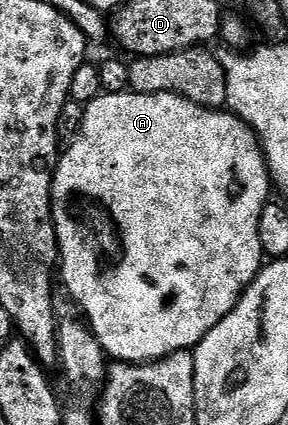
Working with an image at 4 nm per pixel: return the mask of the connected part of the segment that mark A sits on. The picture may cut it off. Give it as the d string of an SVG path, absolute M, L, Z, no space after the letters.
M124 91L121 93L104 92L94 97L83 110L83 122L75 140L62 150L59 163L55 166L55 174L51 176L51 219L55 229L63 229L63 233L79 233L75 225L71 225L71 217L67 217L67 197L71 193L91 193L91 197L99 197L103 205L111 205L111 213L119 217L119 225L123 225L123 237L127 237L127 257L123 257L123 265L113 271L105 271L102 275L95 270L95 265L87 261L79 261L75 257L75 241L67 241L67 253L71 257L61 258L63 273L67 276L67 289L83 304L87 312L86 320L89 328L95 334L104 354L119 363L146 363L160 361L171 353L181 353L194 350L201 338L219 322L225 314L234 309L239 302L243 290L250 285L251 280L258 275L265 261L265 254L259 238L259 220L263 208L272 200L271 170L267 167L267 158L263 154L263 147L255 130L230 111L207 109L203 105L193 103L176 93L137 93Z

